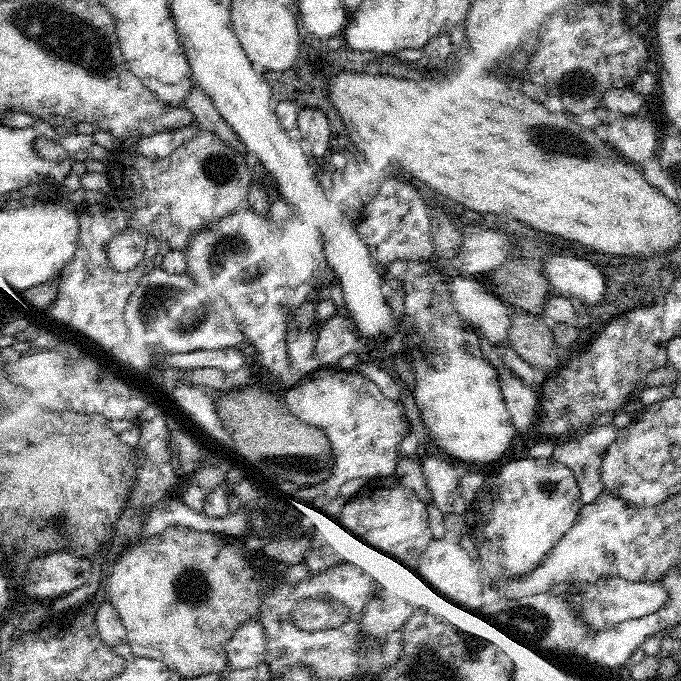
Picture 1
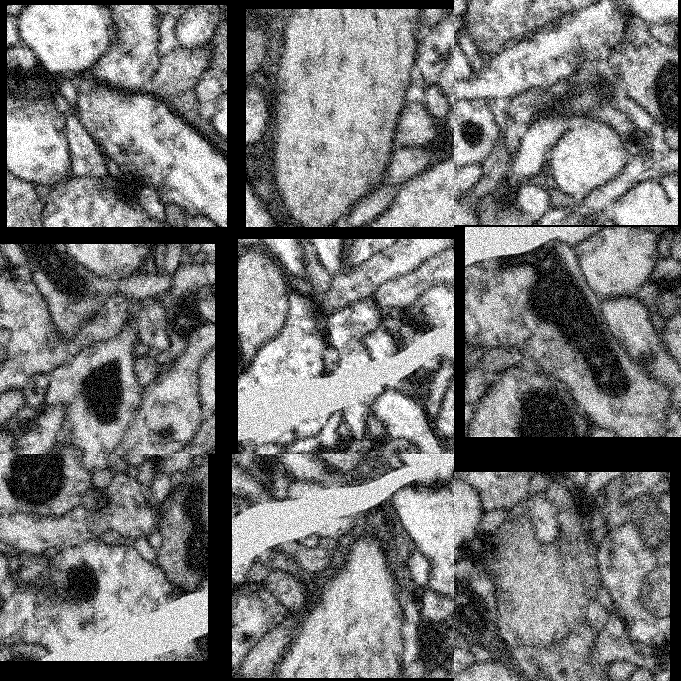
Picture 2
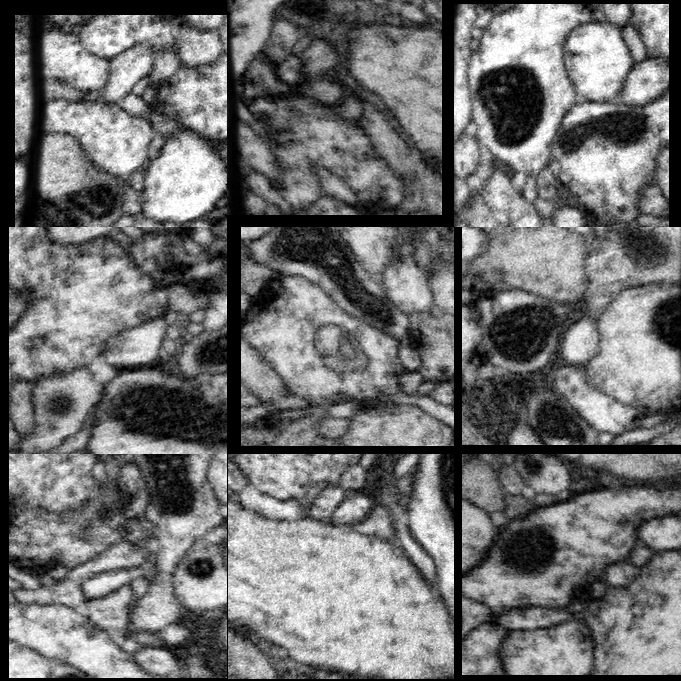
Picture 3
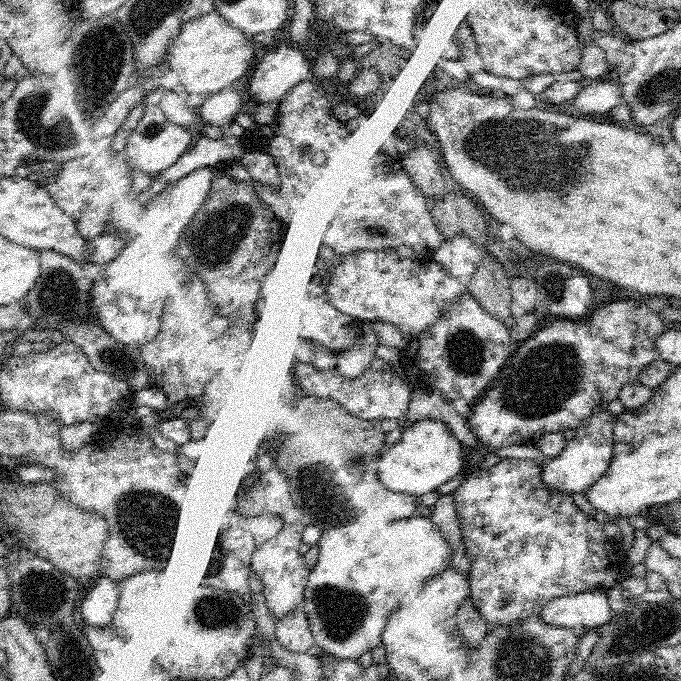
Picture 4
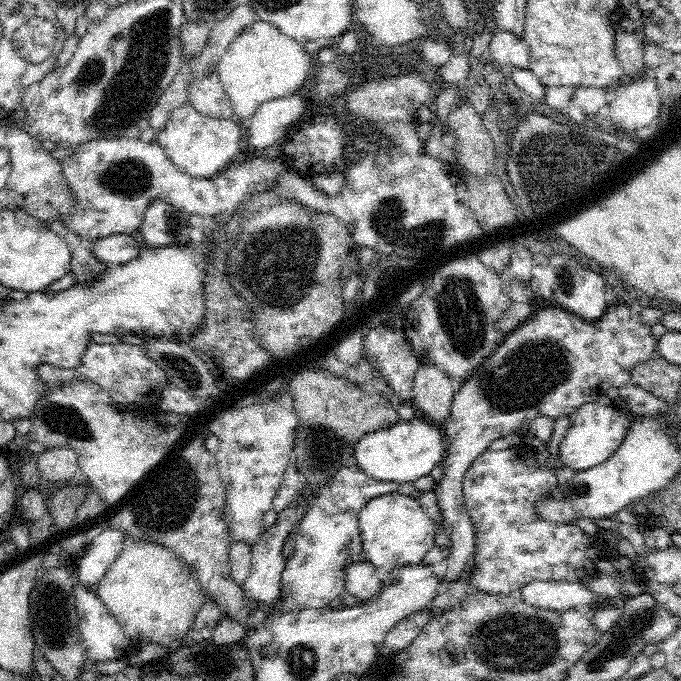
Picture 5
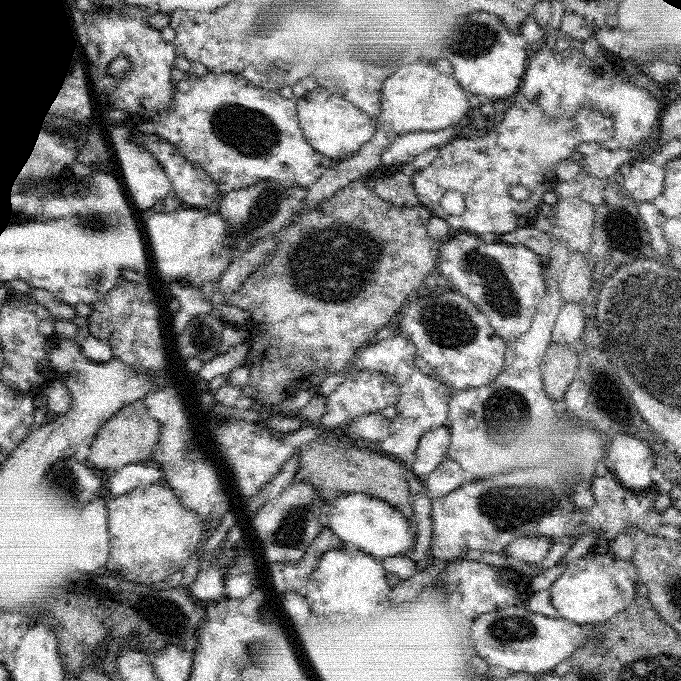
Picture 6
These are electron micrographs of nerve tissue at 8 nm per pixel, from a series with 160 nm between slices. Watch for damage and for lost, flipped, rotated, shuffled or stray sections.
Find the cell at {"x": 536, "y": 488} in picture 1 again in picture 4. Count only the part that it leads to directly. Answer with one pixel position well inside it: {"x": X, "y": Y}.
{"x": 587, "y": 457}

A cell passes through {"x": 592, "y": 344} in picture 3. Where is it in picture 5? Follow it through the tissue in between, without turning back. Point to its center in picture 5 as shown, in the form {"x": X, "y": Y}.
{"x": 98, "y": 558}

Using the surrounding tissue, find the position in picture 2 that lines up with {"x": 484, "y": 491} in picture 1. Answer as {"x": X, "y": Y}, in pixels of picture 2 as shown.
{"x": 12, "y": 69}

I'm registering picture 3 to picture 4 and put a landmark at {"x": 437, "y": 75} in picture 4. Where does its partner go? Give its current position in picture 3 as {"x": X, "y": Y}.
{"x": 398, "y": 17}

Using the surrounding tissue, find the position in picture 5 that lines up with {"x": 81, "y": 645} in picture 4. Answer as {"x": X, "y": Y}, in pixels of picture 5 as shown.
{"x": 62, "y": 624}

